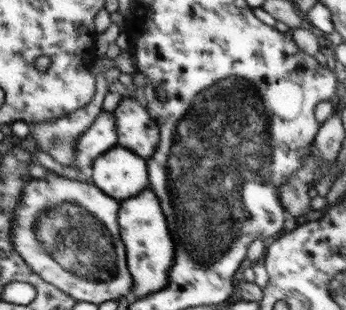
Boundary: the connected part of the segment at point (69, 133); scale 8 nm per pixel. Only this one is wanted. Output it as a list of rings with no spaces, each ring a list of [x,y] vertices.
[[[100,72],[96,75],[96,93],[89,104],[55,120],[29,124],[31,138],[35,140],[37,150],[49,154],[61,166],[72,166],[76,138],[79,138],[103,111],[108,85],[105,75]]]

